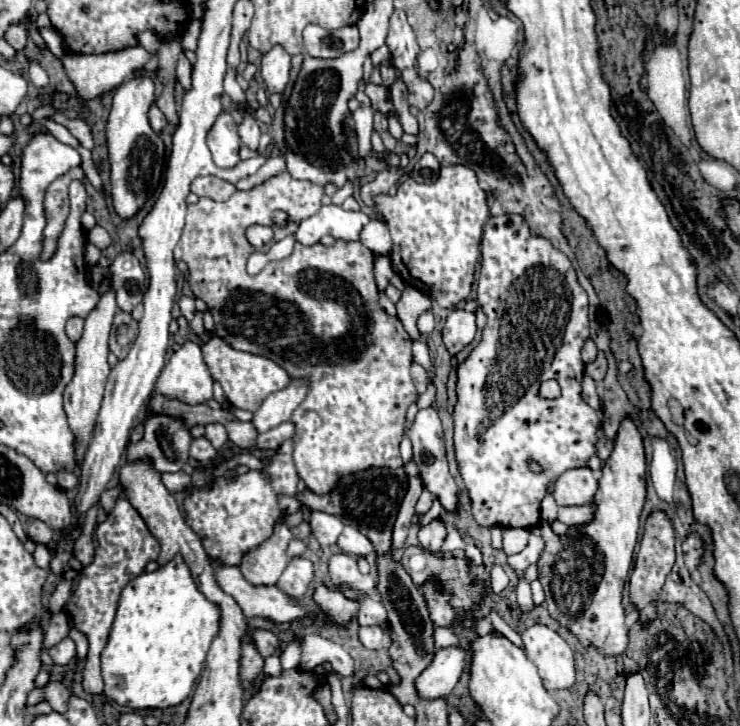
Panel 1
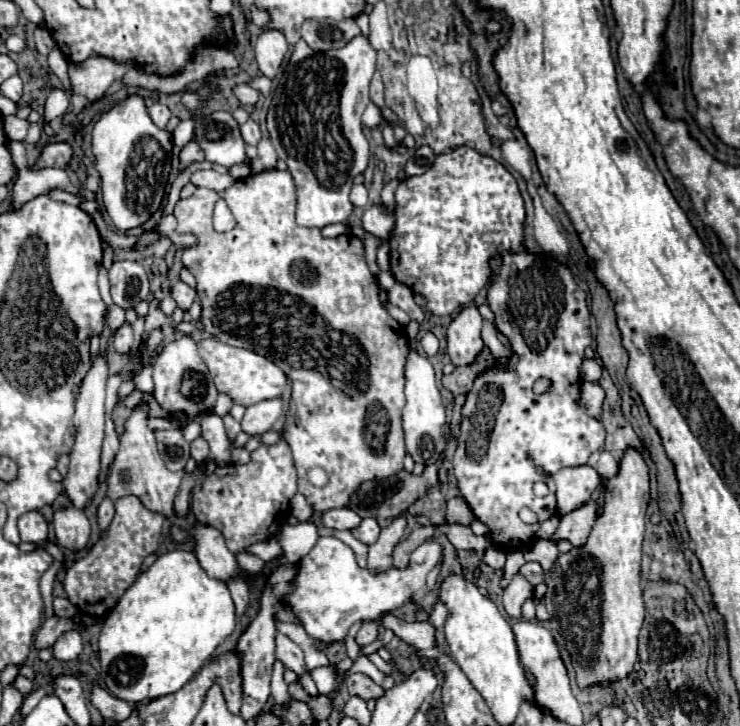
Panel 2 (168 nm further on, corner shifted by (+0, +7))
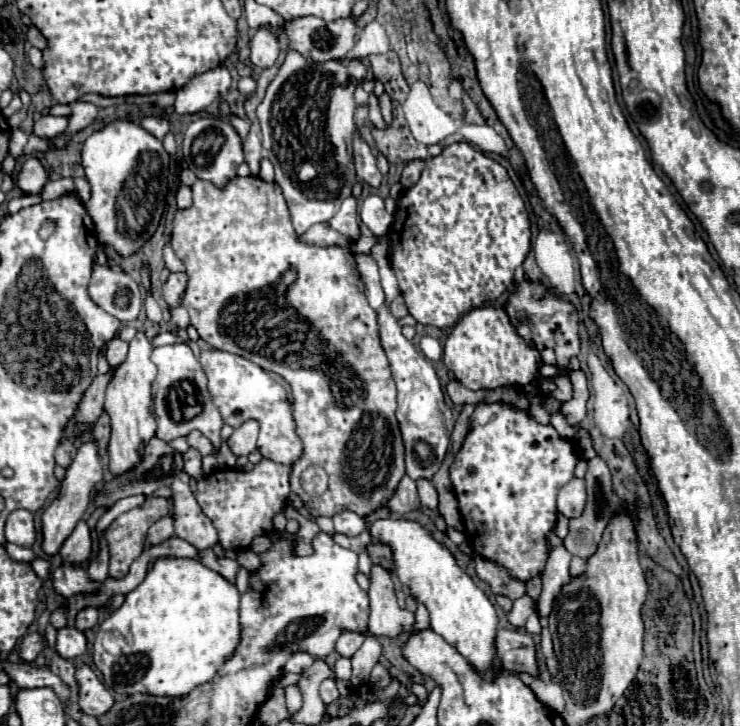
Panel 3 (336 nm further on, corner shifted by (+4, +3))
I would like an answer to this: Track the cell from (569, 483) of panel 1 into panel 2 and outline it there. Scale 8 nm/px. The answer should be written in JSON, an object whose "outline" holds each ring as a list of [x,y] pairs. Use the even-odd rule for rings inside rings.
{"outline":[[[591,466],[563,468],[553,476],[557,484],[557,512],[565,516],[589,502],[599,486],[599,474]]]}

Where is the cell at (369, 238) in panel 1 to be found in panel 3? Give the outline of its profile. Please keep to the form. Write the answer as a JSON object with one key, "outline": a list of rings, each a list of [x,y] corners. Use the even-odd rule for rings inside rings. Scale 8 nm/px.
{"outline":[[[371,194],[363,200],[361,204],[361,210],[359,210],[359,216],[363,220],[363,224],[377,236],[383,236],[387,234],[389,230],[389,224],[393,222],[393,216],[385,210],[385,204],[383,204],[383,198]]]}

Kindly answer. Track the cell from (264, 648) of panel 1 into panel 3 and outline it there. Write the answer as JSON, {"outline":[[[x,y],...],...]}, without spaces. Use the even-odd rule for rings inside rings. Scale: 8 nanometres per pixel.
{"outline":[[[295,652],[289,660],[287,660],[287,664],[285,664],[285,670],[287,672],[303,672],[303,670],[307,670],[311,664],[313,664],[313,656],[311,654],[305,654],[305,652]]]}

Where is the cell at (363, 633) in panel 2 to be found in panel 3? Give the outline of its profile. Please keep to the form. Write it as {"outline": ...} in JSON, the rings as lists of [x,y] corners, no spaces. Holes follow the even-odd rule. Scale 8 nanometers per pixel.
{"outline":[[[345,632],[345,634],[341,634],[341,638],[337,640],[335,650],[337,650],[341,656],[351,658],[351,656],[361,648],[363,642],[365,642],[365,634],[359,634],[359,632]]]}

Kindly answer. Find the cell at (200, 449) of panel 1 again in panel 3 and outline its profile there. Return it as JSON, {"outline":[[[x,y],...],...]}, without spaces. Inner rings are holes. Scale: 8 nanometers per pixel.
{"outline":[[[189,448],[185,454],[183,454],[183,460],[185,460],[185,472],[197,480],[203,478],[203,470],[201,470],[201,454],[199,450],[195,448]]]}

